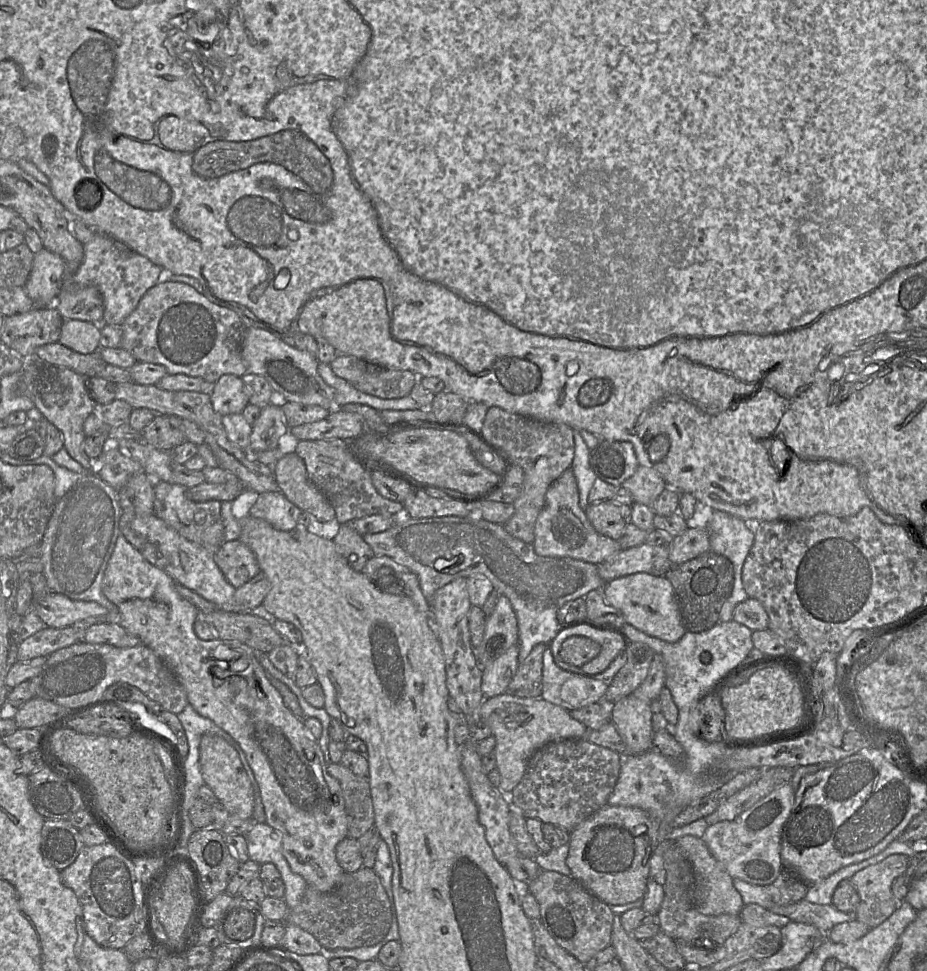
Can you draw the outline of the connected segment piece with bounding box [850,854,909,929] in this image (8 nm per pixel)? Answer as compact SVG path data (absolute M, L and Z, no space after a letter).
M892 854L879 863L858 871L850 880L856 888L860 902L855 912L855 919L869 929L875 928L888 919L900 906L901 901L894 898L891 886L893 881L905 873L909 858L903 854Z

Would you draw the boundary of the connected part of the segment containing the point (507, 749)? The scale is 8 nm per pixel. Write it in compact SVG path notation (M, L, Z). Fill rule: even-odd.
M509 693L484 699L478 715L486 720L496 739L494 754L500 773L498 787L505 794L509 794L519 784L528 761L538 749L550 742L586 738L589 731L561 706L542 698L520 698Z

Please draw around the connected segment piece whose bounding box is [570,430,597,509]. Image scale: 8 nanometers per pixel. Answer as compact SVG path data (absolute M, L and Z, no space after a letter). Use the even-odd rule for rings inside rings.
M575 430L573 436L575 443L575 452L570 467L577 480L579 490L579 505L581 508L585 509L589 505L588 501L589 492L597 476L590 466L589 462L590 449L583 440L583 437L579 433L579 431Z

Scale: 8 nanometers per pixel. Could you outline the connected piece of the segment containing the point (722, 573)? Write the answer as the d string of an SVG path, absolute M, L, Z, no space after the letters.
M708 550L682 564L672 565L666 577L673 586L686 631L703 632L720 621L721 610L731 595L734 581L733 564L727 557Z

